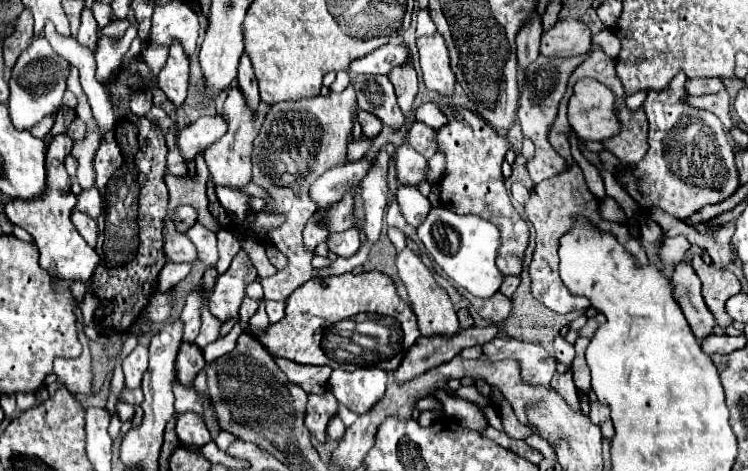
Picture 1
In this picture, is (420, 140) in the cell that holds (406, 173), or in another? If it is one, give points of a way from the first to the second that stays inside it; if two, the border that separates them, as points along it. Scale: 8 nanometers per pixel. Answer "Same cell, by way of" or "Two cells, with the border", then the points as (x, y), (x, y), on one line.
Two cells, with the border (408, 144), (411, 147), (413, 147), (413, 149), (415, 149), (417, 153), (420, 153), (422, 156), (425, 156), (428, 160)

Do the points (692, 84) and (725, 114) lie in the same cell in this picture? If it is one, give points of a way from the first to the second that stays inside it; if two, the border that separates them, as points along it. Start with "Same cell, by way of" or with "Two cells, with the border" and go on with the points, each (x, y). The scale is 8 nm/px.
Two cells, with the border (688, 96), (710, 95), (725, 90)

